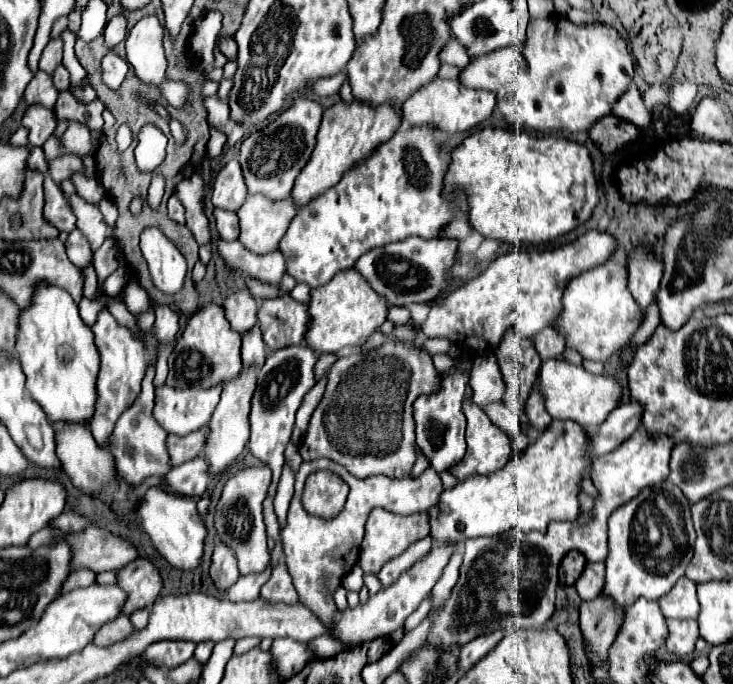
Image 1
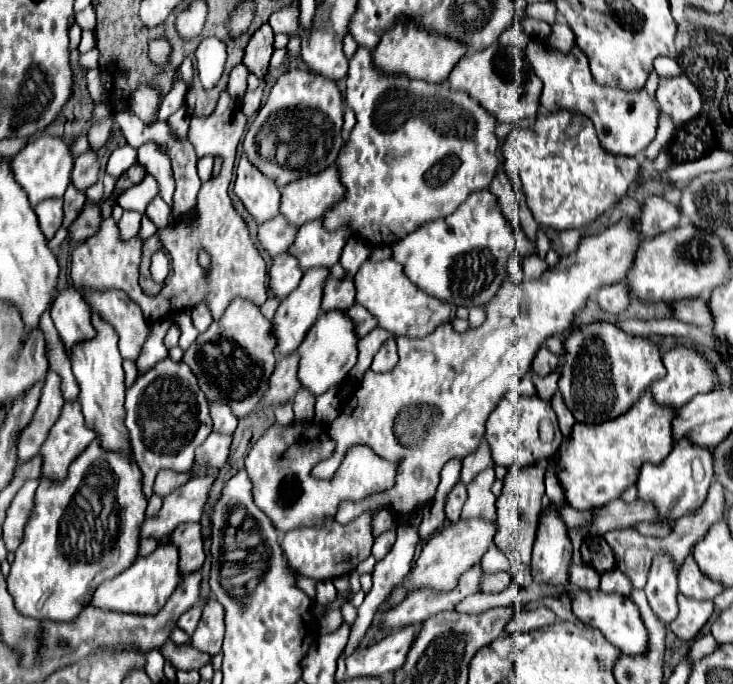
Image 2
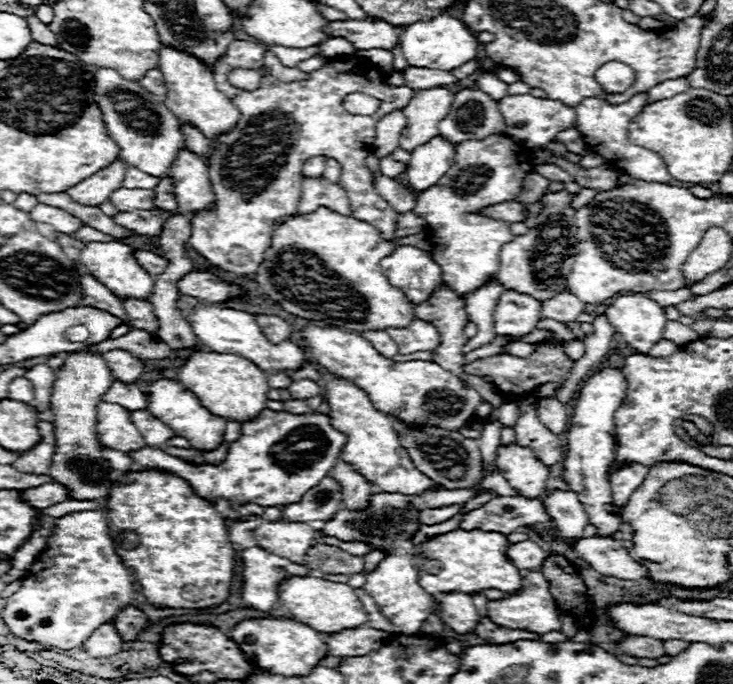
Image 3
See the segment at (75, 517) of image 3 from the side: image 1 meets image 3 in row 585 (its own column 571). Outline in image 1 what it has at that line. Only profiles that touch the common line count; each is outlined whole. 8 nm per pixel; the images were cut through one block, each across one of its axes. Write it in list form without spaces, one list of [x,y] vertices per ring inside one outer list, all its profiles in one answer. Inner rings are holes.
[[[548,18],[548,20],[530,20],[528,22],[528,32],[526,32],[526,42],[524,48],[518,50],[514,46],[506,46],[504,50],[494,50],[492,54],[484,54],[484,58],[474,58],[460,74],[460,82],[464,86],[470,88],[482,88],[482,90],[490,90],[496,94],[498,98],[498,110],[504,114],[504,118],[508,122],[512,122],[514,126],[518,126],[520,130],[534,130],[534,132],[560,132],[560,128],[564,128],[566,132],[582,132],[582,130],[590,130],[592,122],[598,122],[604,116],[612,114],[612,106],[616,104],[616,100],[620,98],[620,94],[624,94],[624,88],[628,88],[634,82],[634,58],[628,50],[628,42],[612,28],[606,24],[598,24],[598,26],[578,26],[574,22],[570,22],[568,18]]]

